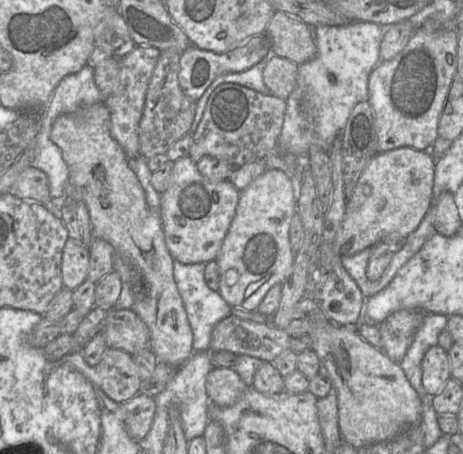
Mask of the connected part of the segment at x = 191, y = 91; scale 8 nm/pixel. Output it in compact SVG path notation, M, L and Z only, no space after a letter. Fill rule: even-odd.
M265 33L249 38L241 46L227 53L215 53L190 46L180 55L179 86L188 98L196 102L215 78L224 73L246 71L258 64L270 52L270 40Z

